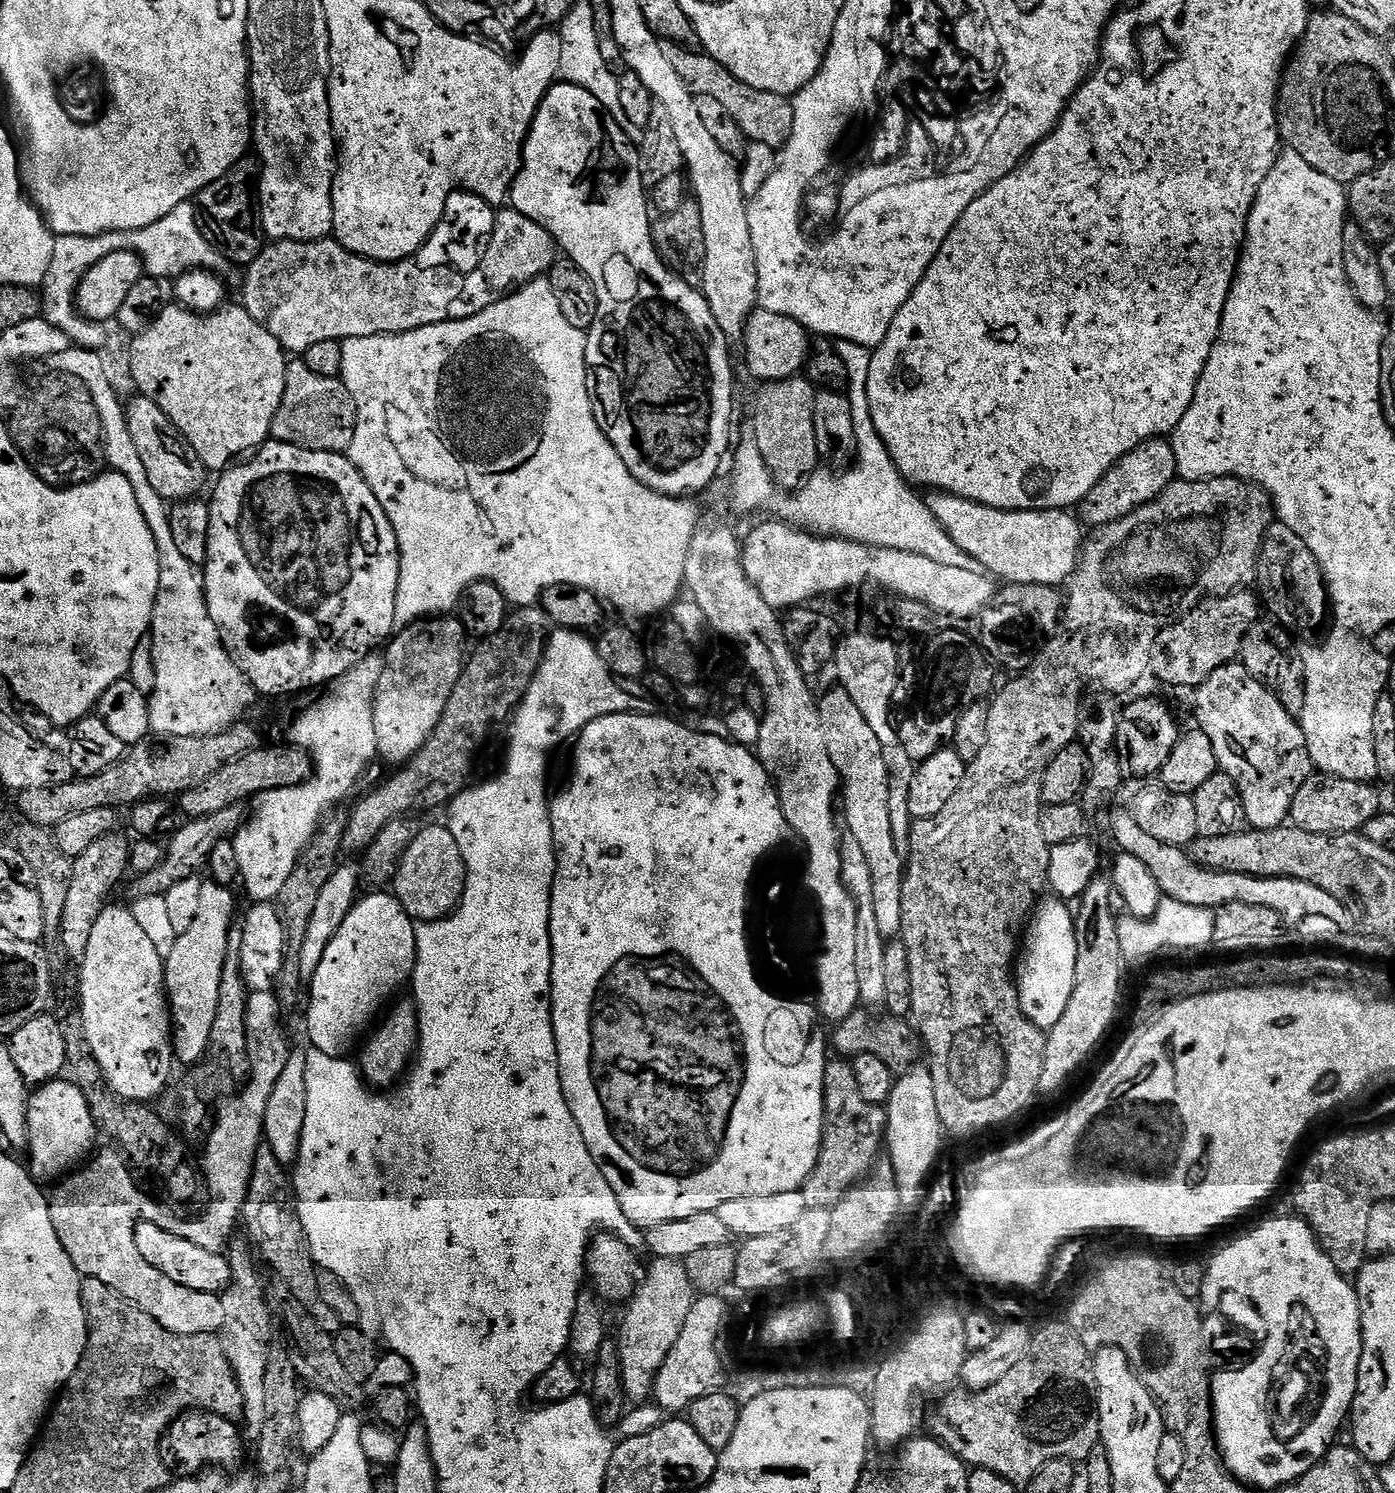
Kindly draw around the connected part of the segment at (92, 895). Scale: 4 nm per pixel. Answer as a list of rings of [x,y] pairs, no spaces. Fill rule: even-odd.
[[[109,834],[98,838],[98,842],[90,842],[80,856],[71,861],[72,872],[69,875],[69,890],[66,906],[63,907],[62,920],[58,940],[64,952],[75,962],[83,961],[86,946],[90,946],[90,930],[94,930],[94,922],[98,922],[98,914],[106,907],[108,895],[120,884],[120,879],[129,871],[130,840],[124,836]]]

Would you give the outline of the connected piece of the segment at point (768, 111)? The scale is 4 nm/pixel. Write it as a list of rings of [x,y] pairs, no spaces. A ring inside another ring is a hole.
[[[662,43],[662,54],[666,54],[670,66],[686,82],[686,86],[692,91],[693,96],[709,96],[726,106],[730,118],[738,122],[738,126],[744,131],[745,137],[754,143],[765,143],[775,150],[783,149],[788,139],[796,130],[796,111],[792,108],[789,97],[770,94],[766,90],[754,90],[754,86],[746,86],[726,66],[722,66],[716,59],[700,50],[685,48],[683,44]]]

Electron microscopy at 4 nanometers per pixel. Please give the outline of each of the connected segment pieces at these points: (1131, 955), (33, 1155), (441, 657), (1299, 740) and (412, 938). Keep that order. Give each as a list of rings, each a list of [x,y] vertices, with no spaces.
[[[1167,898],[1161,899],[1158,910],[1149,920],[1124,918],[1118,923],[1118,942],[1125,957],[1130,961],[1144,960],[1147,956],[1156,956],[1163,948],[1208,948],[1214,938],[1215,911],[1202,906],[1186,906]]]
[[[57,1078],[51,1080],[49,1084],[39,1085],[29,1095],[26,1122],[28,1123],[26,1167],[31,1172],[32,1179],[41,1185],[48,1186],[67,1177],[73,1169],[83,1165],[97,1147],[95,1144],[98,1129],[91,1116],[91,1108],[82,1090],[68,1078]]]
[[[425,618],[401,627],[391,637],[388,653],[382,656],[384,669],[378,678],[372,703],[377,741],[392,744],[385,752],[383,749],[382,756],[386,759],[411,760],[424,749],[430,734],[434,734],[466,663],[466,651],[460,645],[460,636],[464,635],[459,619]]]
[[[1233,662],[1226,668],[1214,670],[1206,682],[1195,689],[1196,720],[1199,731],[1210,738],[1214,754],[1220,763],[1219,771],[1225,772],[1240,791],[1249,825],[1256,830],[1272,830],[1285,827],[1292,815],[1294,794],[1313,775],[1314,769],[1310,750],[1306,746],[1306,734],[1300,729],[1300,721],[1288,712],[1267,684],[1251,676],[1239,663]]]
[[[384,890],[373,892],[376,892],[373,896],[361,895],[353,904],[350,914],[346,914],[346,922],[342,922],[342,926],[338,926],[338,934],[330,938],[330,946],[326,946],[326,954],[322,954],[322,962],[318,962],[318,970],[314,970],[306,988],[308,1013],[304,1016],[304,1024],[308,1027],[308,1040],[315,1051],[327,1056],[347,1057],[348,1051],[352,1047],[355,1049],[365,1033],[373,1027],[372,1019],[380,1011],[385,1011],[384,1003],[403,984],[405,987],[411,981],[416,968],[416,924],[397,902],[395,895]]]

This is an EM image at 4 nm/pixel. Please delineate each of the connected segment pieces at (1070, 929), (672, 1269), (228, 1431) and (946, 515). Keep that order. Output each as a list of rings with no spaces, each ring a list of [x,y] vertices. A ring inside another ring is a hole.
[[[1059,898],[1037,903],[1022,936],[1022,947],[1014,965],[1018,998],[1026,1018],[1034,1026],[1047,1030],[1066,1014],[1070,994],[1074,994],[1074,966],[1078,966],[1078,942],[1074,912]],[[1069,908],[1069,909],[1068,909]]]
[[[659,1258],[651,1262],[653,1264],[649,1268],[647,1265],[640,1287],[627,1305],[628,1313],[620,1324],[618,1335],[624,1393],[632,1402],[644,1402],[653,1395],[656,1375],[670,1350],[674,1350],[674,1342],[678,1342],[682,1326],[686,1326],[686,1314],[690,1314],[694,1299],[692,1275],[688,1272],[687,1263]]]
[[[185,1412],[169,1424],[160,1437],[162,1462],[177,1477],[194,1476],[205,1470],[232,1470],[244,1456],[237,1425],[213,1412]]]
[[[935,490],[927,493],[926,503],[942,530],[954,538],[954,546],[966,550],[985,573],[1001,576],[1001,581],[1060,586],[1071,577],[1080,561],[1082,524],[1071,511],[1055,508],[1049,512],[1007,512]]]

